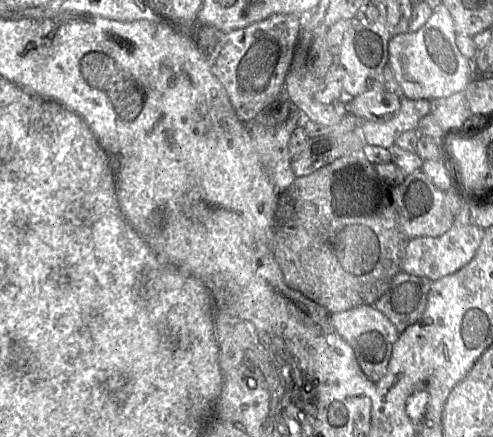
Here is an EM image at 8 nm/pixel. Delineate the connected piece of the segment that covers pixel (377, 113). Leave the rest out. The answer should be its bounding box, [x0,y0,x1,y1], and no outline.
[347,81,401,123]

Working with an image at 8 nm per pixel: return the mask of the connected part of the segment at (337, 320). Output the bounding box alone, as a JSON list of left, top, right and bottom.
[331,305,399,383]

